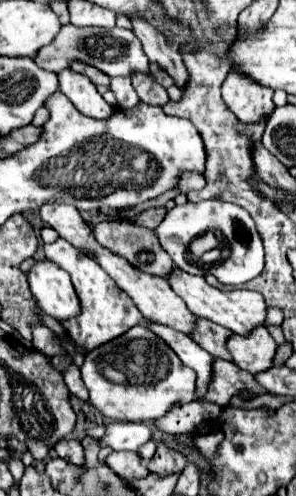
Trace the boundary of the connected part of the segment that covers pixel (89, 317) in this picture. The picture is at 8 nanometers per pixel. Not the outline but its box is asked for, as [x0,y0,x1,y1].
[44,239,144,353]

